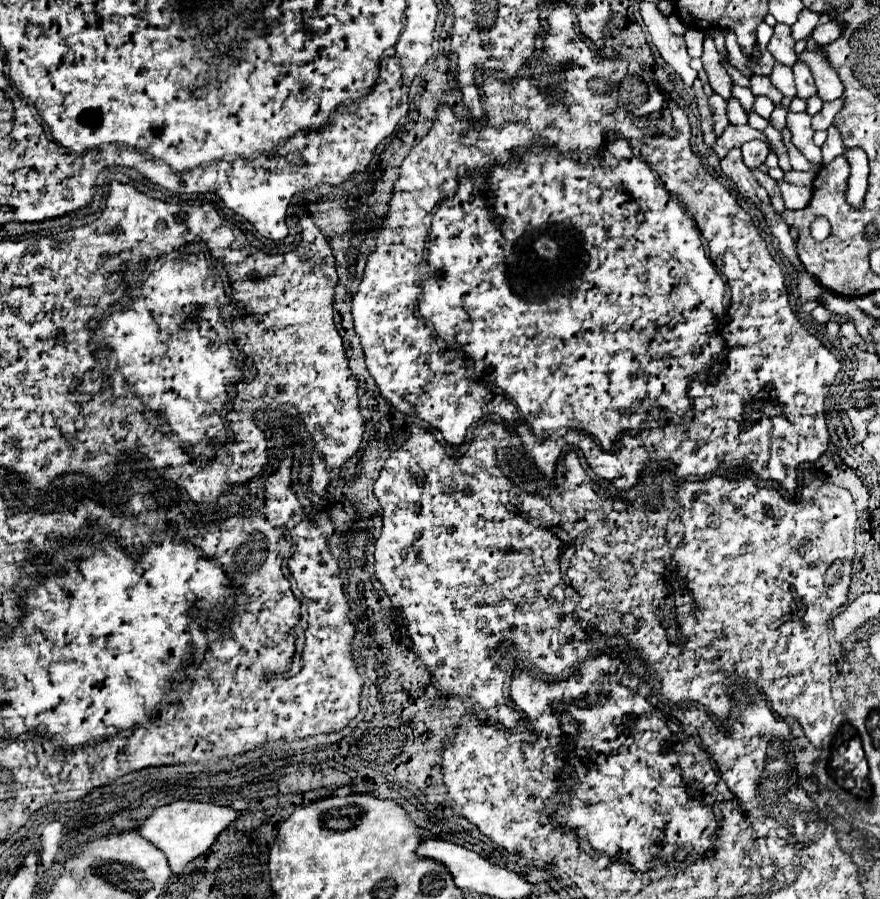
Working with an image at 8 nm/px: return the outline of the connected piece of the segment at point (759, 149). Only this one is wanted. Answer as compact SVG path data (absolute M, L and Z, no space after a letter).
M751 140L751 142L741 146L741 152L743 152L743 160L745 160L745 164L749 168L759 168L765 162L765 158L767 158L769 148L761 140Z

